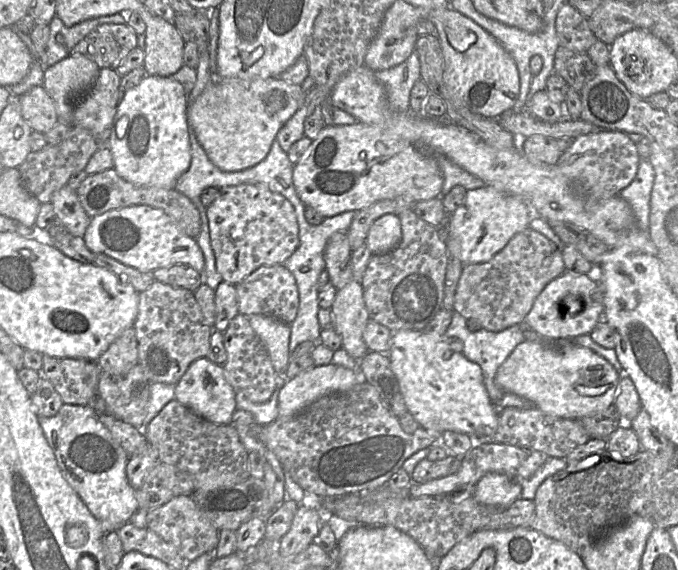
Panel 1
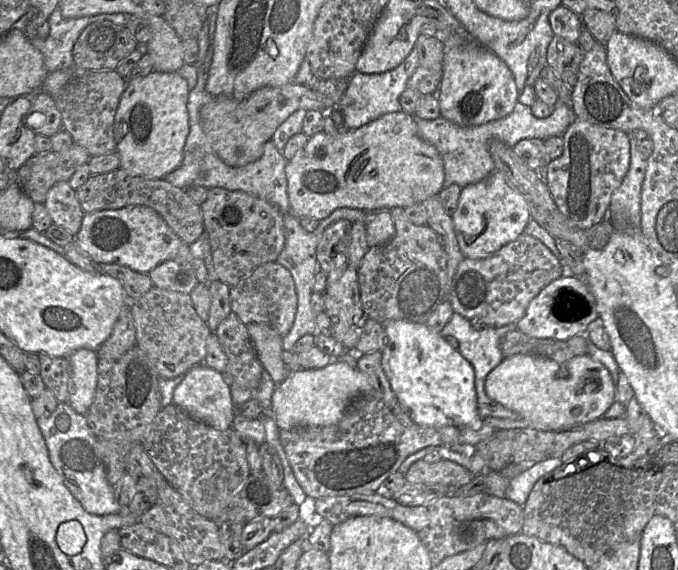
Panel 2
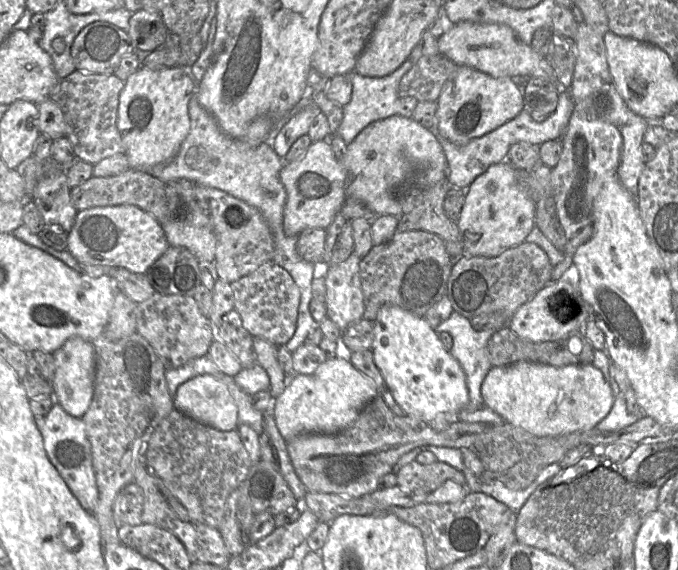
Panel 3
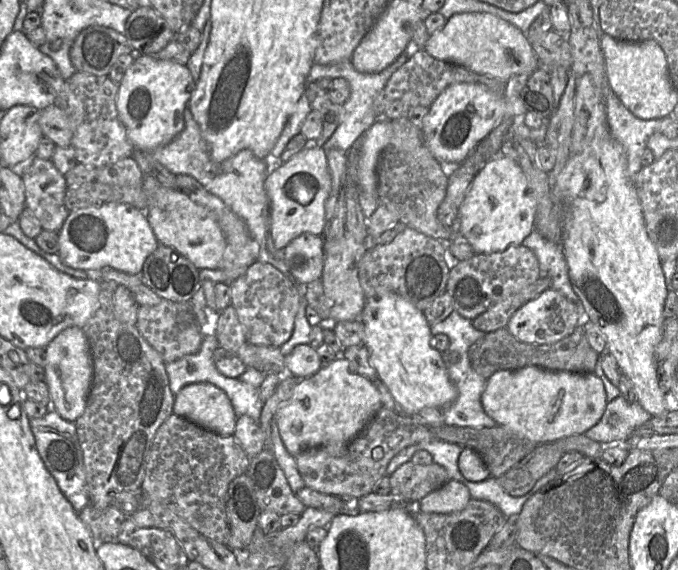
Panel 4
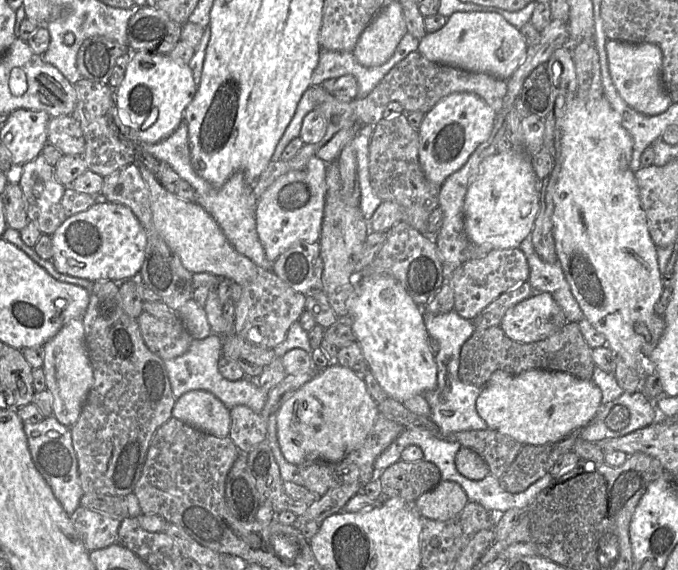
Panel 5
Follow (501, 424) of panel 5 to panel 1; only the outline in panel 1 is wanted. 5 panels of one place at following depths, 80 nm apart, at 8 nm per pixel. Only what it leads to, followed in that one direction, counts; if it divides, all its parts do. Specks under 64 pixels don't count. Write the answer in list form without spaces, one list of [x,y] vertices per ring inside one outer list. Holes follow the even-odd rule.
[[[524,341],[498,368],[495,380],[506,392],[521,396],[541,411],[570,420],[595,415],[614,405],[620,373],[592,350],[576,345]]]

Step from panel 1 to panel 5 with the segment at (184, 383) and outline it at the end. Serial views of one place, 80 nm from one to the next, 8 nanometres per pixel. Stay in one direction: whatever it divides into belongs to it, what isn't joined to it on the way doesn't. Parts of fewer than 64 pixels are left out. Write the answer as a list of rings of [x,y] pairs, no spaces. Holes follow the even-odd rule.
[[[190,390],[180,396],[172,417],[217,437],[227,437],[231,428],[230,409],[205,390]]]

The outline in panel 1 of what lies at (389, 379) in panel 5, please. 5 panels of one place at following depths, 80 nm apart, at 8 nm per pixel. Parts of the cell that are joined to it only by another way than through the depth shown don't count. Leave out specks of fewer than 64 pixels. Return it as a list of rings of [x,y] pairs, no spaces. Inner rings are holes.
[[[398,330],[393,331],[390,340],[390,350],[388,352],[390,359],[391,370],[395,374],[400,391],[403,395],[405,404],[407,406],[408,412],[413,416],[413,418],[429,433],[440,436],[445,431],[454,431],[457,433],[463,433],[471,436],[476,442],[493,442],[492,435],[495,433],[498,427],[498,410],[490,400],[487,389],[484,384],[483,372],[481,367],[474,362],[469,361],[462,353],[452,350],[445,341],[444,337],[430,336],[423,333],[422,331],[413,330]]]

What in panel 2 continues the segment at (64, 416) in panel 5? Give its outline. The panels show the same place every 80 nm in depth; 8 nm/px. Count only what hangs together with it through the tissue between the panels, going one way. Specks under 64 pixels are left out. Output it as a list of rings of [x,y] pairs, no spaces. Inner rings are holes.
[[[80,348],[68,356],[71,367],[70,390],[67,403],[79,414],[91,406],[97,385],[97,353]]]

